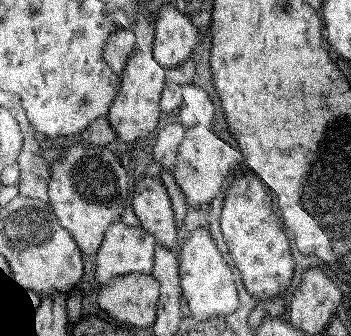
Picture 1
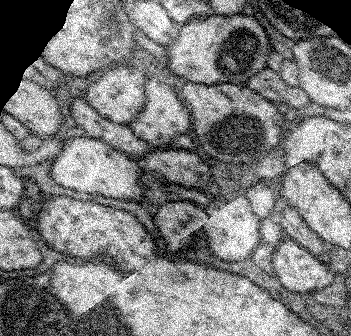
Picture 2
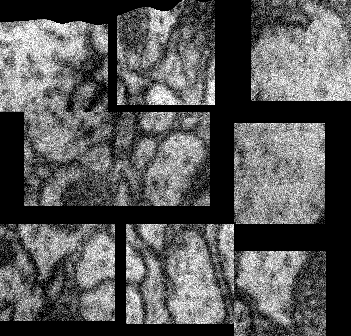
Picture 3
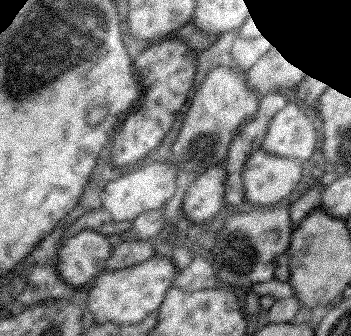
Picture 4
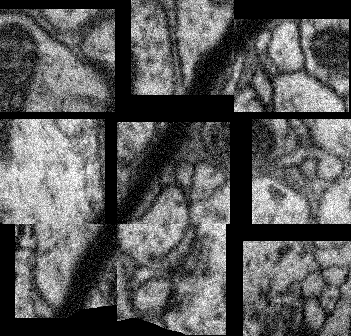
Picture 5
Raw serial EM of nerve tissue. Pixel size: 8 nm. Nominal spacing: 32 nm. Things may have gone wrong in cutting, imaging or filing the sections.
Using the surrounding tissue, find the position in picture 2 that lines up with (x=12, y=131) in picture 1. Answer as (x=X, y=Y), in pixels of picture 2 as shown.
(x=323, y=97)

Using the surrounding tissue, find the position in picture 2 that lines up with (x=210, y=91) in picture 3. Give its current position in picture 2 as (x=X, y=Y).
(x=297, y=321)

